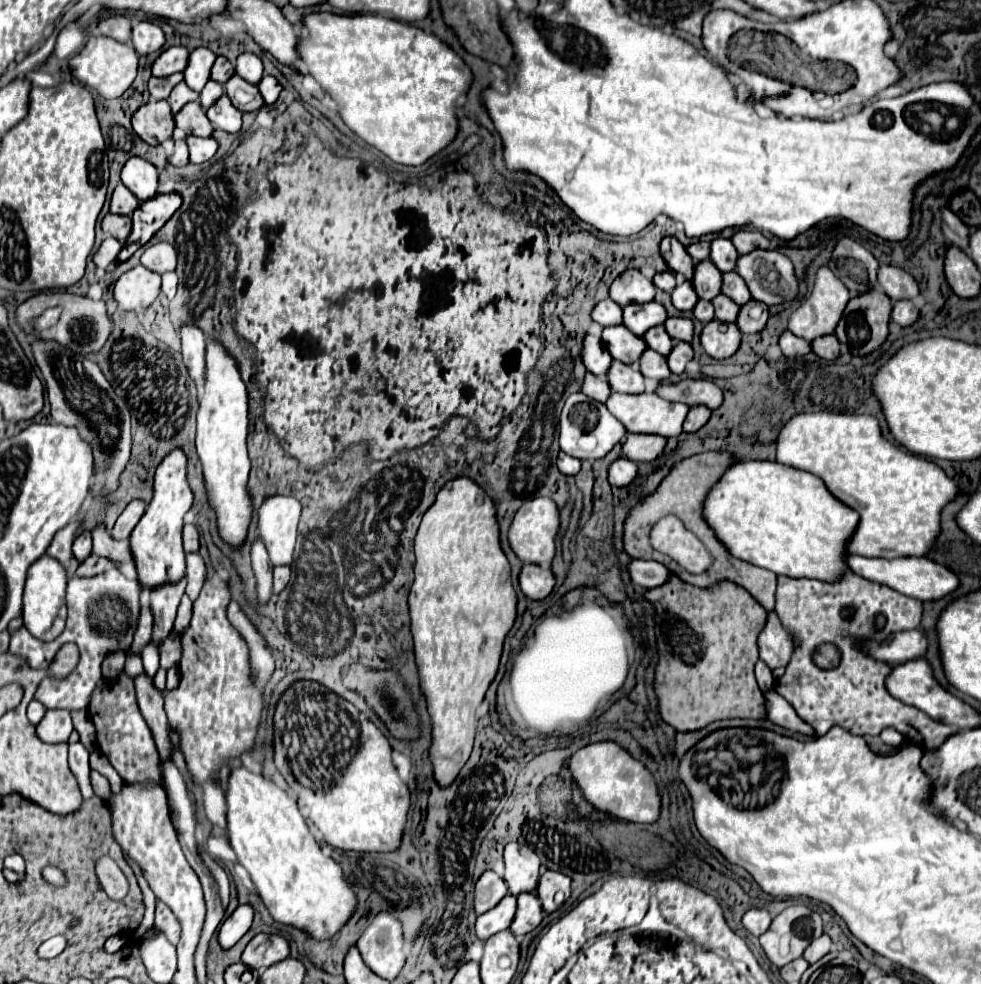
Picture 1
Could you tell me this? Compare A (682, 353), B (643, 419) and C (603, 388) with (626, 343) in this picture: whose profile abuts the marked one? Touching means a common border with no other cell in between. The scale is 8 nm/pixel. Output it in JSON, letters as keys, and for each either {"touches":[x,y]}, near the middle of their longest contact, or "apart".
{"A":"apart","B":"apart","C":"apart"}

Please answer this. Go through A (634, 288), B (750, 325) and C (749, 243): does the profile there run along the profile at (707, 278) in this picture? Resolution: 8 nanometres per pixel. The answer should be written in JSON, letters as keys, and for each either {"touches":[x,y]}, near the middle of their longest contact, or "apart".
{"A":"apart","B":"apart","C":"apart"}

